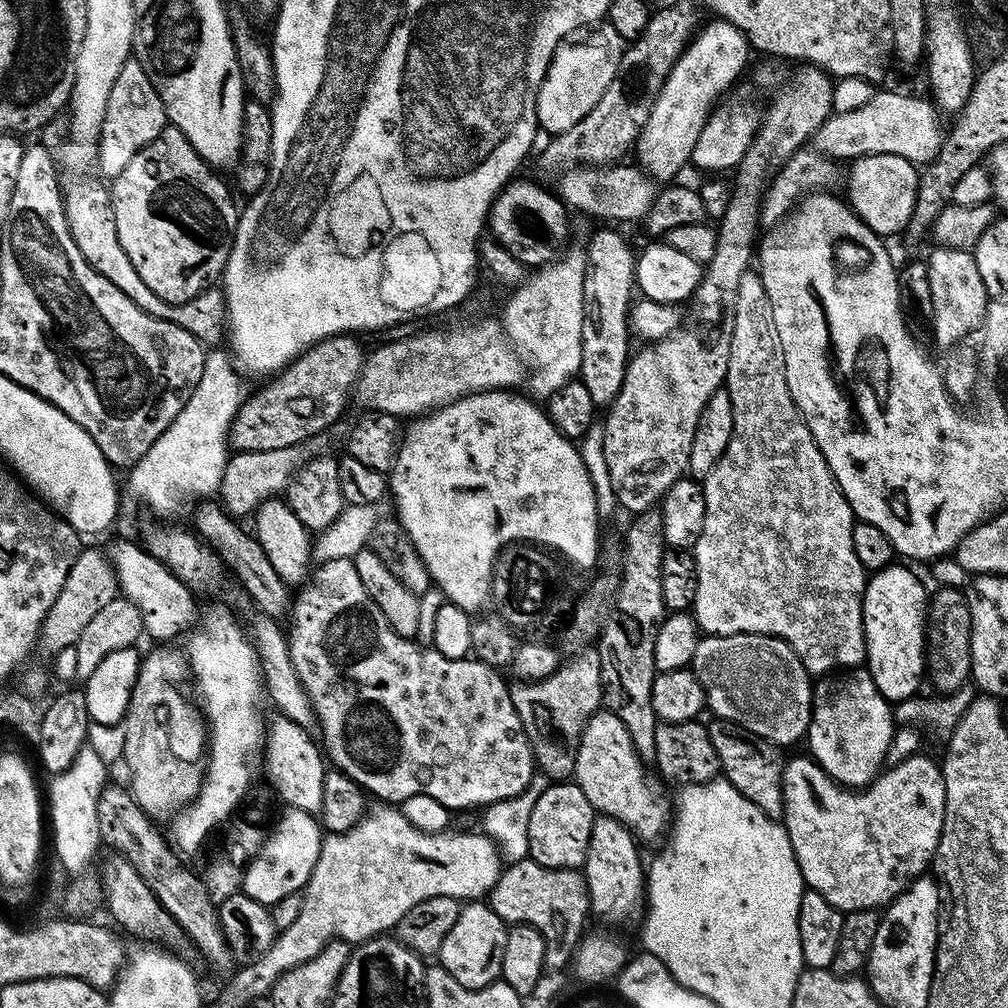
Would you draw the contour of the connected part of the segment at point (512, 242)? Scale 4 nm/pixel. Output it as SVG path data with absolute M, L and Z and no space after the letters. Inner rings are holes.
M519 180L509 184L492 205L490 232L500 239L501 246L512 255L509 257L539 270L565 251L570 212L555 191L547 192L528 180Z

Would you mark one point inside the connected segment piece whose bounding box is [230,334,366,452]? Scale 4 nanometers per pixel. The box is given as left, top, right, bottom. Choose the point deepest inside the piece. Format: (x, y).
(309, 396)

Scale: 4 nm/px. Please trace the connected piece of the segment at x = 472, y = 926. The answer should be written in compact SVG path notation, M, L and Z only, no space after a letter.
M472 902L461 907L458 923L446 938L442 950L438 954L439 963L462 986L477 992L497 983L504 975L504 959L506 958L506 942L509 925L491 906L484 902Z

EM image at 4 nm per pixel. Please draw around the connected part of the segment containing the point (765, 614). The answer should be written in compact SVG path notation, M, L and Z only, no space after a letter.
M749 270L738 286L736 299L736 317L734 318L734 334L730 350L730 370L726 381L726 391L730 394L734 406L734 434L726 454L714 466L714 470L703 481L706 494L706 526L698 538L694 555L696 557L696 603L694 619L701 633L710 636L773 636L785 640L802 662L802 666L813 678L824 678L835 668L840 670L856 670L867 661L868 647L864 633L864 595L868 589L869 573L858 562L858 554L854 554L854 530L857 526L856 515L852 513L850 502L842 494L822 450L812 437L812 432L800 412L800 407L790 394L790 386L786 382L786 362L782 342L778 338L778 326L774 322L774 306L770 302L770 294L766 294L764 280L759 271Z

